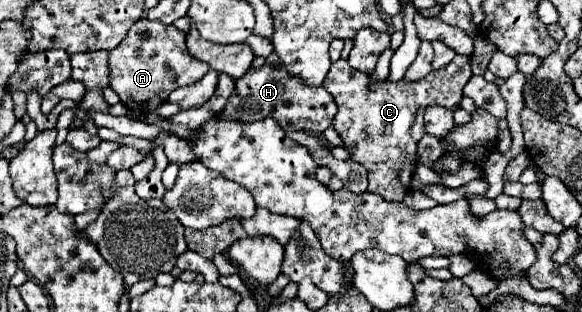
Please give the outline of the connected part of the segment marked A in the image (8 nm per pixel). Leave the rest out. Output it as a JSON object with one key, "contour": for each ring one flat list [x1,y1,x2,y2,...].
{"contour":[[140,19,132,25,122,43,110,51,110,77,112,89,120,95,122,103,138,113,152,113,168,95,184,85,190,85,210,69,206,63,194,59,184,43,184,33,174,25,150,23]]}

